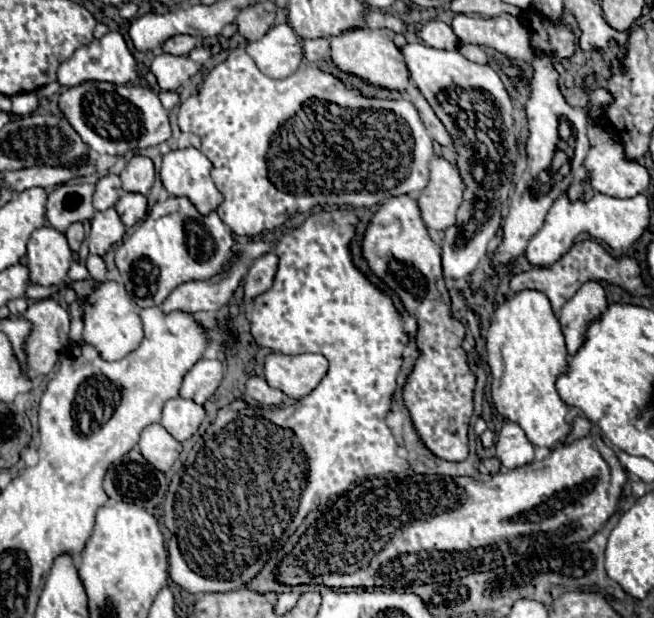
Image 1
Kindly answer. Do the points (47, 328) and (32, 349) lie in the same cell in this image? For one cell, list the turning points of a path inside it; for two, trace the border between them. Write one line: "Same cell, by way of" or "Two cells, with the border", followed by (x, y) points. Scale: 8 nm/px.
Same cell, by way of (36, 338)

